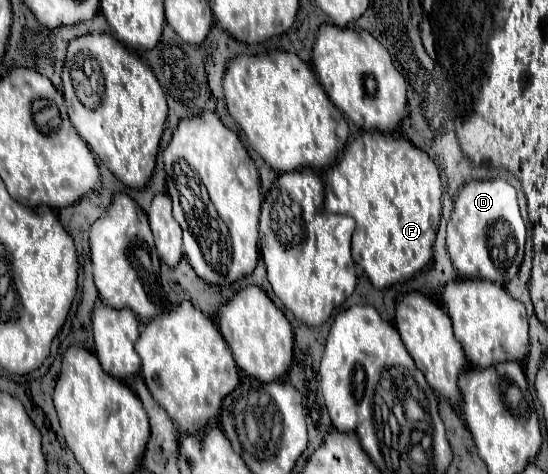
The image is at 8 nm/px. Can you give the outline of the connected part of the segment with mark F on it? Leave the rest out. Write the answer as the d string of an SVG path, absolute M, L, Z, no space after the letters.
M380 131L360 133L348 145L326 179L326 209L330 213L350 215L356 221L352 237L352 257L364 269L376 289L408 281L414 273L426 269L432 261L434 239L440 223L440 195L444 187L434 161L404 135L386 135Z

